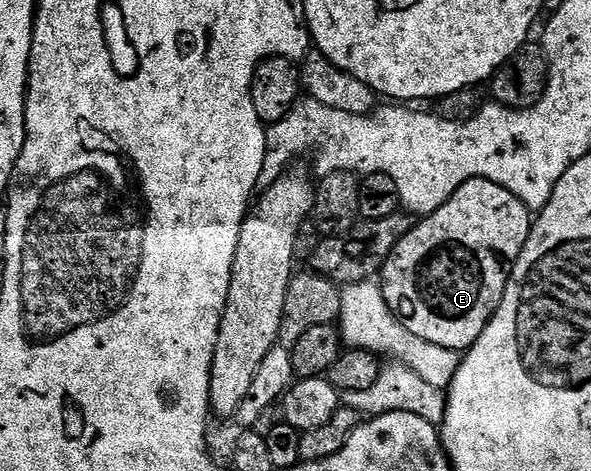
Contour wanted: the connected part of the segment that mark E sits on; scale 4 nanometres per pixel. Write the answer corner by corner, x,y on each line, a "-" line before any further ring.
474,178
449,196
441,208
420,217
411,231
393,248
381,271
381,287
388,308
401,325
430,343
458,352
471,349
495,315
505,296
507,281
527,243
533,221
532,211
513,192
484,178

